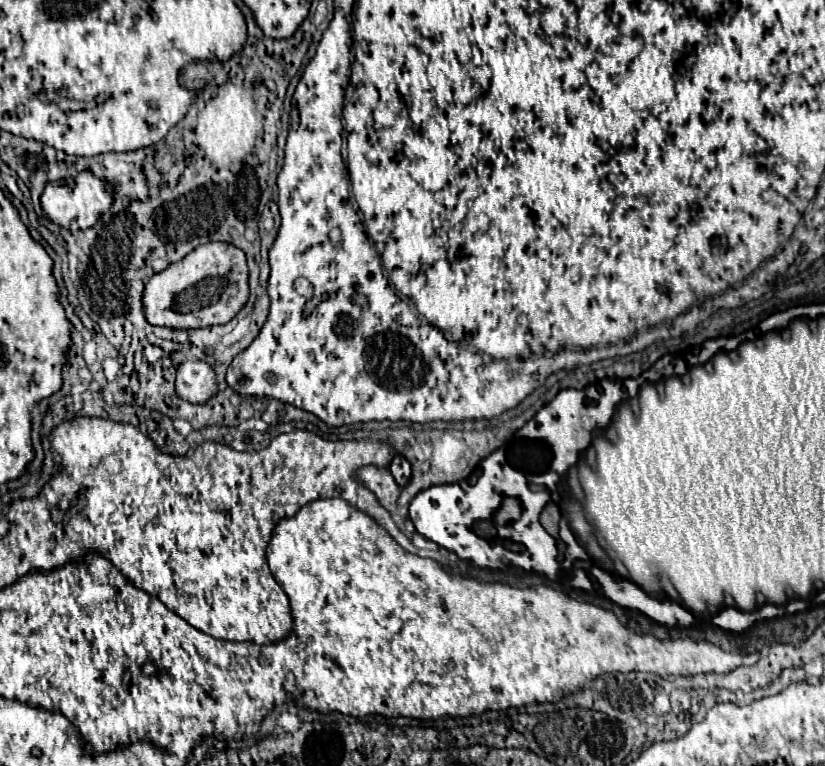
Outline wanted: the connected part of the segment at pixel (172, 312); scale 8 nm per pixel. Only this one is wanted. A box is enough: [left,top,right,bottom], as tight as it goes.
[142,242,248,330]

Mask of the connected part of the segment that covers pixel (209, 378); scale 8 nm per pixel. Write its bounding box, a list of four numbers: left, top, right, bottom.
[176,360,216,404]

